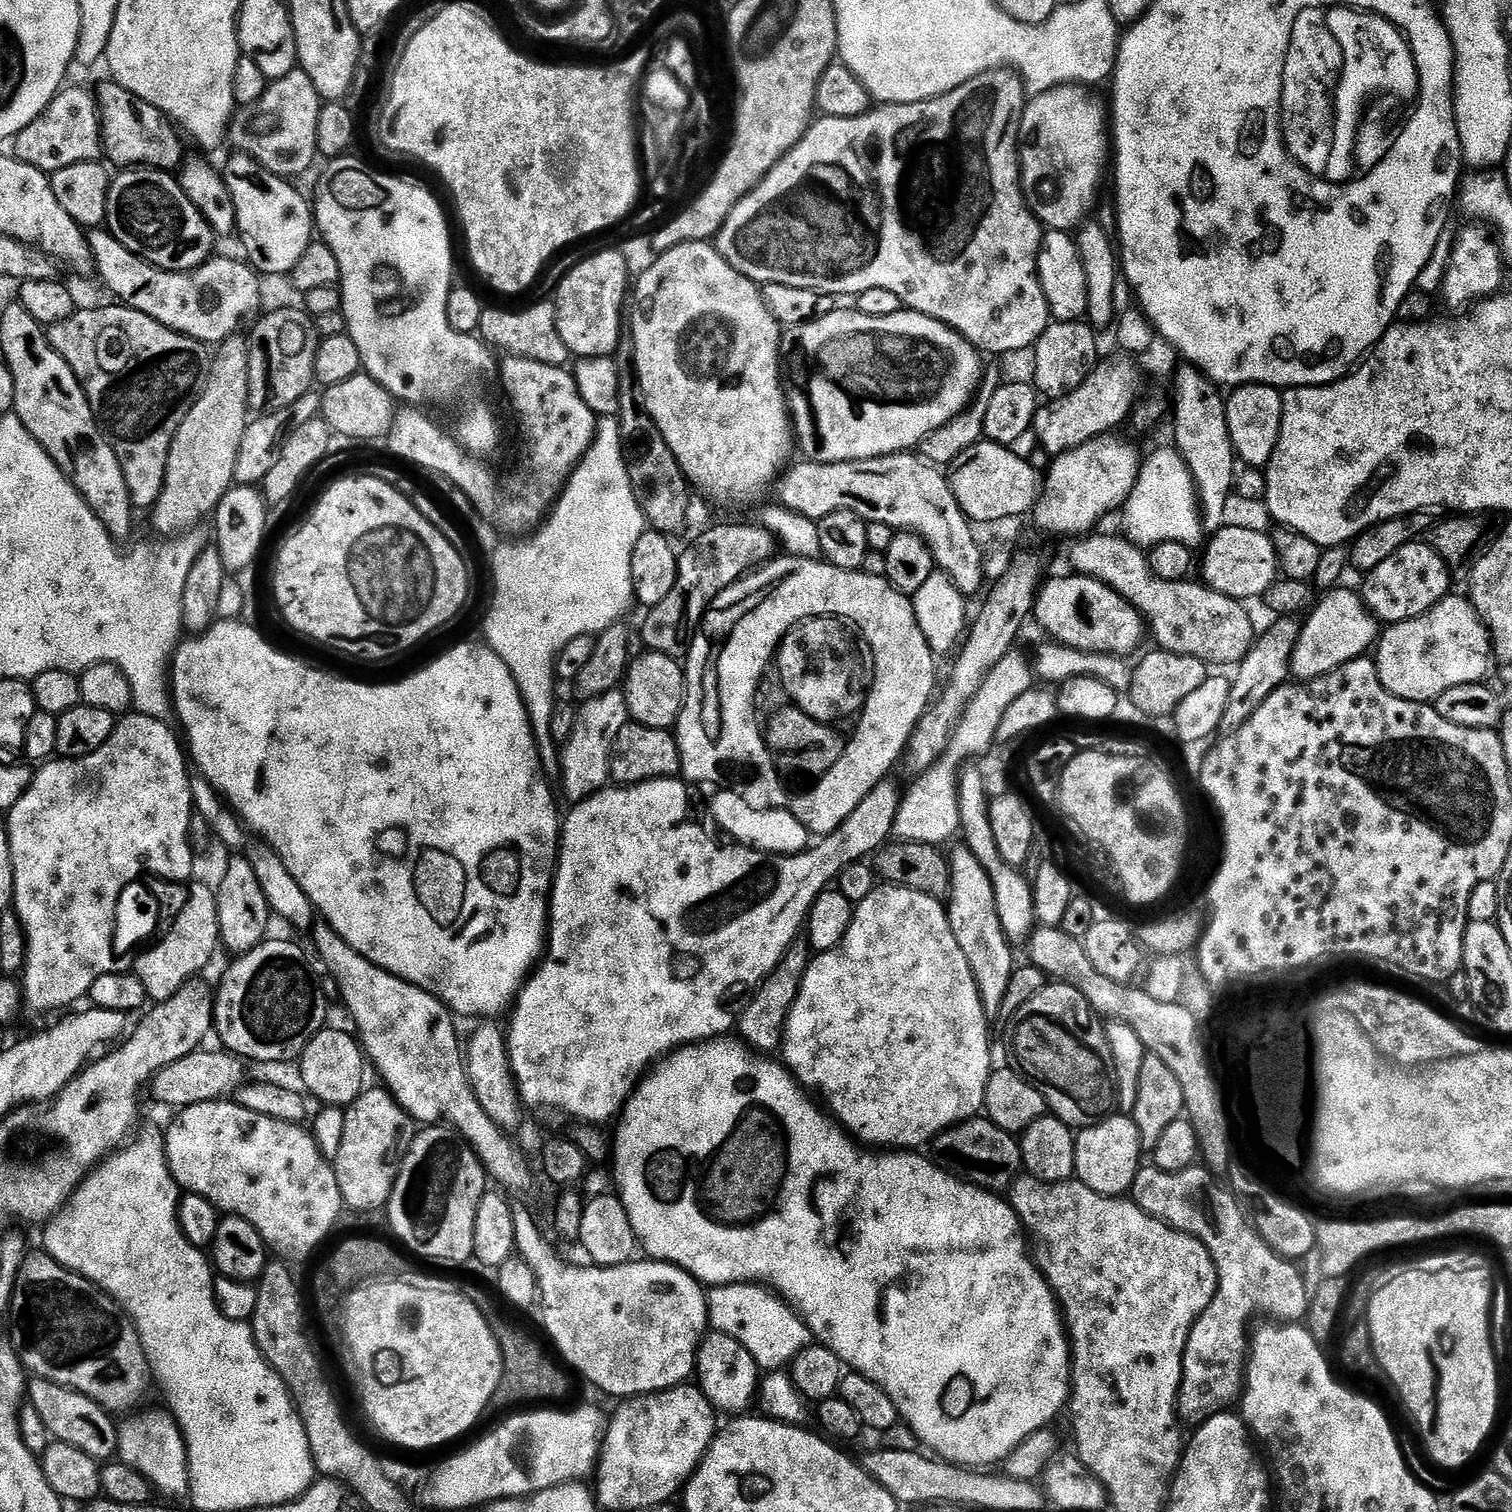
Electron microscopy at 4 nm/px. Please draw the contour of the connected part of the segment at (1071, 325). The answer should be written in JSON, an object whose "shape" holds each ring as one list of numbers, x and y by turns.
{"shape":[[1052,322,1034,345,1036,365,1032,368,1031,379,1041,397,1049,401,1061,400,1069,396,1097,367,1098,355,1095,348,1096,332,1088,322]]}

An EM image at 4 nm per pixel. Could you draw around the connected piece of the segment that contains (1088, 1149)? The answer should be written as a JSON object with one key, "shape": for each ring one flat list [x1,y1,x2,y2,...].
{"shape":[[1112,1114,1099,1122,1089,1124,1092,1124,1089,1128,1075,1133,1075,1179,1090,1186,1090,1190,1103,1196,1123,1197,1125,1194,1131,1193,1132,1183,1136,1180,1142,1167,1138,1126,1128,1114]]}

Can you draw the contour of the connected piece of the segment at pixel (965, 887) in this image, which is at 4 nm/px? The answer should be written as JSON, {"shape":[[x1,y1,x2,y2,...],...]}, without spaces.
{"shape":[[962,850,962,858,950,858,950,867,952,891,946,904,948,921,952,924,954,938,958,938,958,946,962,946,962,954,966,954,966,962,970,962,984,1012,989,1018,996,1018,1000,1016,1002,1000,1006,998,1006,986,1010,986,1014,949,1004,937,992,883,978,858,974,858,972,852]]}

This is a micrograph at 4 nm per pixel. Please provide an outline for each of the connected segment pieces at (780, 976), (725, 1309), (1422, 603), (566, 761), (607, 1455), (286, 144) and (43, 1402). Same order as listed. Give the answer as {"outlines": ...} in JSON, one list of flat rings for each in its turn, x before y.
{"outlines":[[[800,938,800,941,789,950,788,953,779,957,778,963,772,969,771,975,764,980,759,988,755,989,754,995,747,1001,748,1009,741,1011,738,1016,739,1039,749,1049,757,1048,757,1053,772,1054,781,1047,784,1039,784,1024,788,1020,790,1010,798,998,798,990,802,986,804,972,808,969,810,959,810,945,807,939]],[[759,1282,716,1286,707,1293,707,1297,709,1325,715,1331,742,1342,761,1369,783,1369,791,1365,803,1348,809,1347,810,1331,799,1311,773,1289]],[[1420,542,1402,546,1382,566,1367,573,1360,591,1361,599,1370,608,1375,619,1384,624,1397,624,1426,613,1433,605,1449,595,1450,588,1428,588,1428,556,1420,556]],[[620,688,595,696,592,700,585,700,579,706,581,708,576,716,576,725,573,726,568,741,565,744,563,741,560,757,564,792,572,802,588,799,609,783,612,771,612,747,620,731,630,723,628,703]],[[677,1386,665,1392,650,1392,643,1396,628,1398,616,1413,611,1413,610,1423,604,1434,604,1447,600,1450,594,1480,600,1484,629,1484,628,1496,636,1508,656,1508,685,1487,686,1481,696,1471,705,1452,716,1438,717,1409,705,1398,699,1387]],[[295,68,282,79,271,81,263,96,252,104,241,105,229,119,226,140,234,146,254,146,253,157,264,164,272,165,273,175,293,178,304,173,316,159,317,122,320,117,322,98,312,84,312,79,304,69]],[[39,1378,27,1381,26,1396,29,1401,32,1399,32,1408,36,1411,36,1416,44,1423,44,1428,52,1435,53,1441,74,1446,74,1450,82,1450,82,1454,98,1462,111,1461,117,1455,117,1421,112,1421,115,1419,93,1400,81,1395,80,1392]]]}

